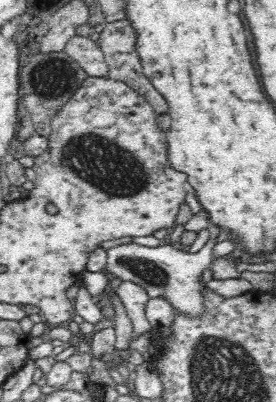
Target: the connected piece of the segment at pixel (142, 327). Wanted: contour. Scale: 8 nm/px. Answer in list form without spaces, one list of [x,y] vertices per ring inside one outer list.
[[[122,281],[117,288],[123,296],[123,306],[128,319],[132,322],[135,335],[150,332],[152,324],[145,314],[146,303],[148,303],[149,298],[143,295],[138,286],[130,281]]]

